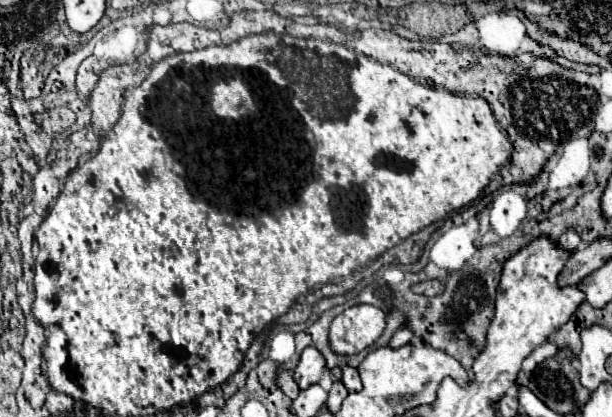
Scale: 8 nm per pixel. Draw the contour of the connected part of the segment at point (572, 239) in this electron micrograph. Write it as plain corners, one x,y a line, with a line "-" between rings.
569,229
561,239
559,239
559,245
565,249
565,251
569,251
569,253
575,253
577,251
577,245
579,245
579,235
573,231
573,229

